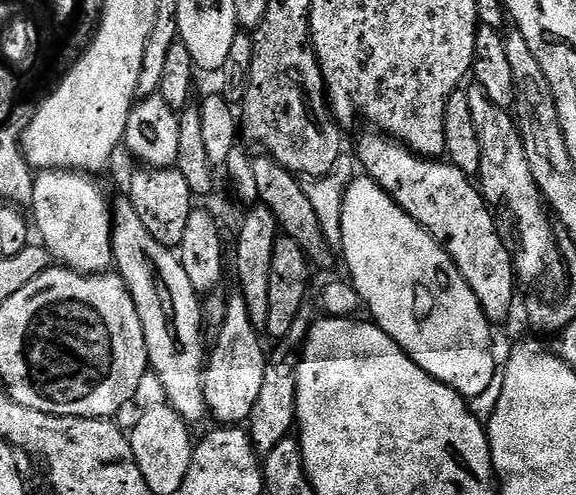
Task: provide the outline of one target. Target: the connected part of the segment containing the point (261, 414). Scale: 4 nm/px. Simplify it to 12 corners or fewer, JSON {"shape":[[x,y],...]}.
{"shape":[[310,308],[267,353],[245,423],[260,455],[296,428],[297,371]]}

